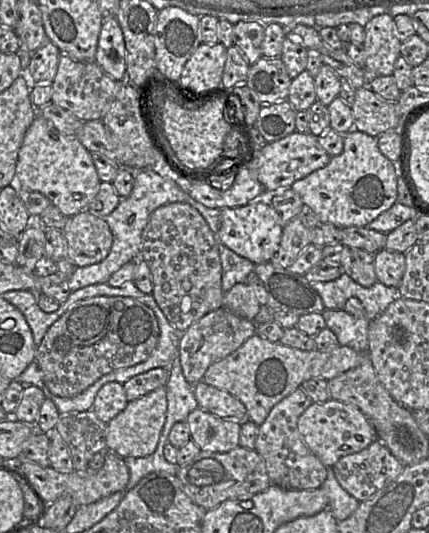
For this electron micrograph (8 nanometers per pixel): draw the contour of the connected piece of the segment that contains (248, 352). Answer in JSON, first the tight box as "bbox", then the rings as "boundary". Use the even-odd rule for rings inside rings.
{"bbox":[202,334,362,426],"boundary":[[[255,334],[237,350],[211,364],[202,381],[238,398],[246,407],[248,418],[259,426],[265,421],[271,409],[298,389],[304,381],[310,379],[328,381],[357,367],[362,361],[362,355],[346,345],[303,351],[280,342],[270,342]]]}

